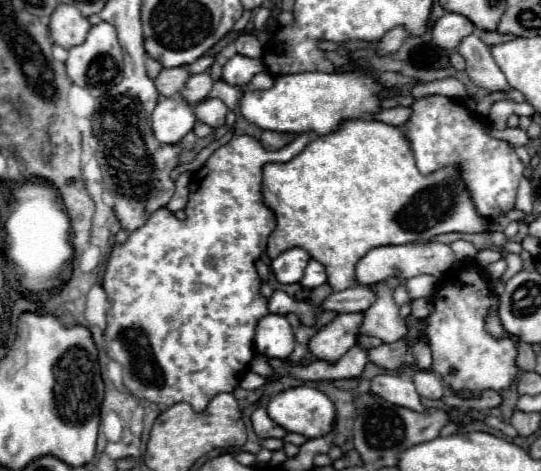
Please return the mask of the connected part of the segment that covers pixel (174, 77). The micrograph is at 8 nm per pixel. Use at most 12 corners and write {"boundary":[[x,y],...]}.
{"boundary":[[188,67],[164,69],[156,79],[160,95],[182,91]]}

